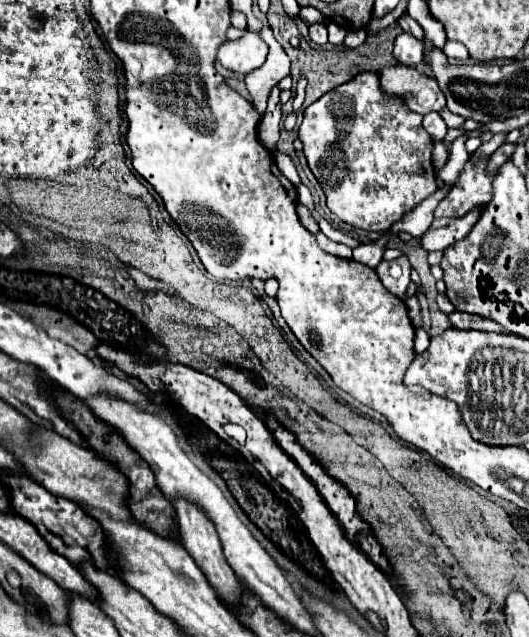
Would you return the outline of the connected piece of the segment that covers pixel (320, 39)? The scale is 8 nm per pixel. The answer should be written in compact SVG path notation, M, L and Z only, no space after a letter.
M314 23L308 31L310 31L310 39L316 45L326 45L328 43L328 31L326 31L326 25L324 23Z

